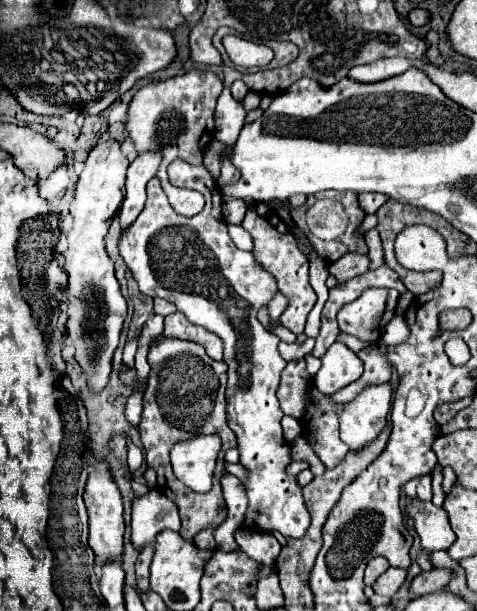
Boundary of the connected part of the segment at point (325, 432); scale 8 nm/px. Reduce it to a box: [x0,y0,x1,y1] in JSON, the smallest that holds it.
[301,389,347,469]

